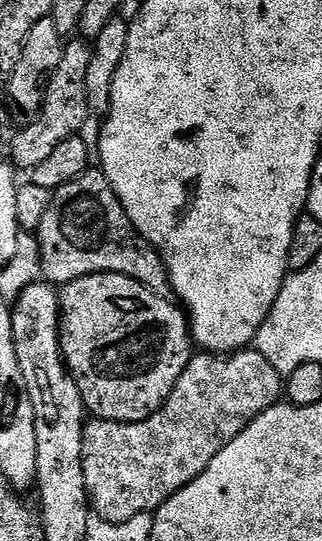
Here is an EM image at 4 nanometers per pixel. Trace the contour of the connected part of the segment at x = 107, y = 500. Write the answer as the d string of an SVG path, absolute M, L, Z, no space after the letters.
M257 348L232 354L195 353L166 403L148 420L109 422L94 418L83 426L82 463L91 511L109 522L153 514L180 488L192 484L212 464L216 452L232 444L256 416L279 405L283 394L284 376Z

